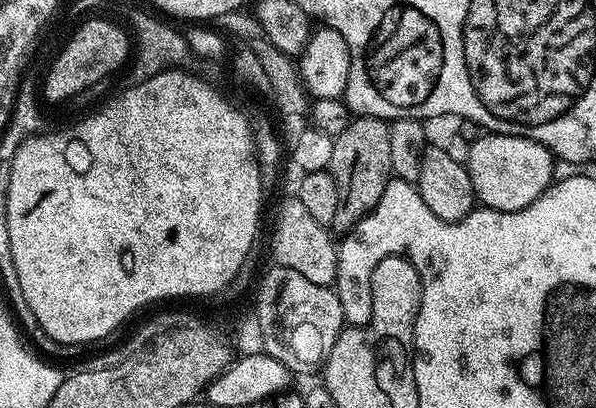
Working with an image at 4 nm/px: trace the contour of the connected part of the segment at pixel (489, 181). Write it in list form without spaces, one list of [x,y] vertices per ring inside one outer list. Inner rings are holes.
[[[482,133],[471,142],[468,161],[464,164],[472,181],[474,198],[493,211],[519,211],[532,205],[555,182],[554,152],[543,143],[523,135]]]

